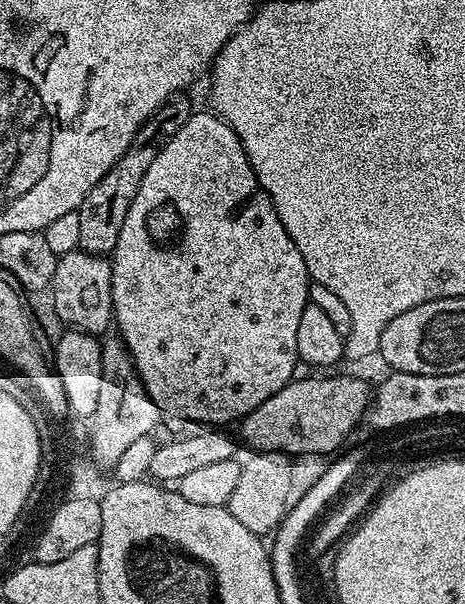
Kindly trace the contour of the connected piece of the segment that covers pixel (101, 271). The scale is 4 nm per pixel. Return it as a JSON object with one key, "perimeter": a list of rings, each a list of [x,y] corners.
{"perimeter":[[[78,247],[58,256],[52,281],[53,309],[62,326],[84,333],[102,335],[114,324],[113,320],[113,266],[108,256],[86,253]]]}

